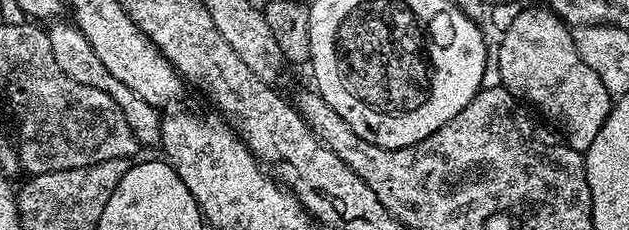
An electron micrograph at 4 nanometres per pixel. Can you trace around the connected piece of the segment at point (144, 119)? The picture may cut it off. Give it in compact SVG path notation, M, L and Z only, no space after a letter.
M71 23L59 24L52 24L47 29L49 43L53 47L53 59L57 59L57 67L61 67L61 71L65 71L65 75L69 75L69 79L77 79L77 83L85 83L89 87L97 87L101 91L105 91L105 95L109 95L109 99L113 99L113 103L117 103L117 107L121 107L121 111L125 115L125 123L129 123L140 146L158 146L160 144L160 110L156 106L145 103L145 99L141 99L141 95L129 91L129 87L125 87L125 83L121 83L119 80L113 79L113 75L109 75L105 63L101 63L101 59L97 59L97 51L93 51L88 39L77 26Z

